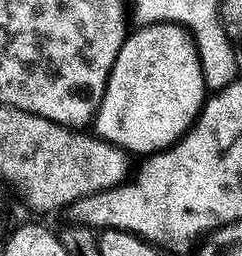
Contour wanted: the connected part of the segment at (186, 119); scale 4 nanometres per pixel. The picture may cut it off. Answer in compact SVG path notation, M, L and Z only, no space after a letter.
M144 23L128 34L117 53L117 61L113 61L101 105L93 120L93 131L115 147L121 147L128 153L136 151L139 157L146 157L179 142L198 119L204 102L203 70L190 33L176 23Z

